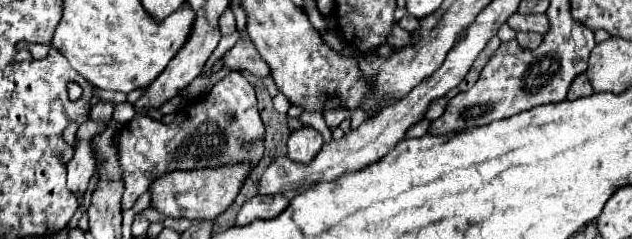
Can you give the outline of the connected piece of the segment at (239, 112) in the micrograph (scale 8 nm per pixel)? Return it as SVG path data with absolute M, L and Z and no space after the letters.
M241 71L227 73L209 93L199 95L187 107L177 111L175 119L165 125L147 115L135 115L121 131L117 145L117 161L121 165L123 197L121 207L131 209L153 179L171 171L191 171L203 167L227 167L249 163L251 169L263 159L265 127L257 111L255 89Z

